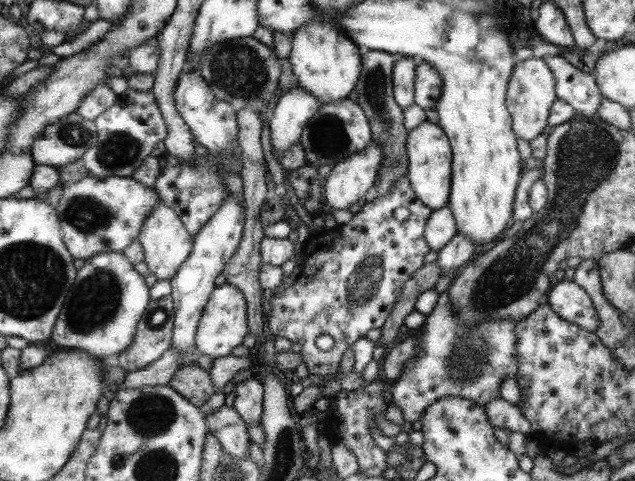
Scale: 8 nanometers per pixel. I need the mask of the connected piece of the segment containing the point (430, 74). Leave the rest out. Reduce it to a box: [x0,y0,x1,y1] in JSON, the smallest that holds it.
[415,61,443,109]

